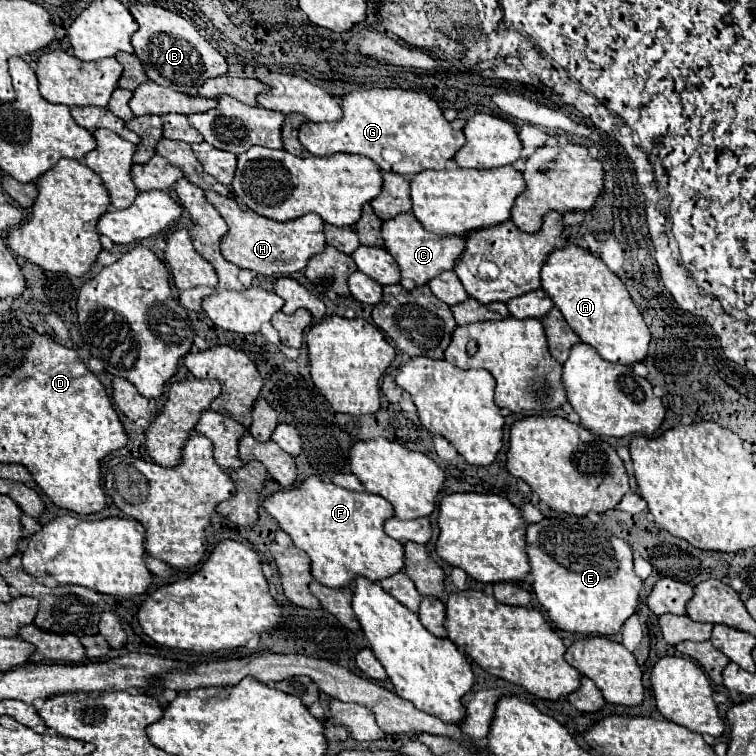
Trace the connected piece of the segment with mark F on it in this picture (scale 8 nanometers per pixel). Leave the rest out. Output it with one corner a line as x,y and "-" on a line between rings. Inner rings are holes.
308,477
292,489
270,495
264,501
264,509
292,537
294,545
308,553
314,579
326,587
348,587
356,577
378,583
404,569
404,545
384,533
384,521
394,517
394,509
380,495
356,493
324,483
318,477

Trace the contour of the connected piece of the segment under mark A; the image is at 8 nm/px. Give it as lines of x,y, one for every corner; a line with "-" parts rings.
570,243
548,257
542,271
542,289
562,311
564,319
576,331
580,341
592,345
600,357
628,367
646,359
650,331
626,285
604,265
602,259
594,257
580,245

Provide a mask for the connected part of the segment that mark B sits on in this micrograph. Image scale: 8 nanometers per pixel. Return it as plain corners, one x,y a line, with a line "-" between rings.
136,3
130,7
132,17
138,21
140,29
132,35
132,47
140,61
144,61
144,69
150,81
172,87
174,91
198,95
198,89
206,79
220,77
228,71
226,59
178,13
162,9
158,5
142,5

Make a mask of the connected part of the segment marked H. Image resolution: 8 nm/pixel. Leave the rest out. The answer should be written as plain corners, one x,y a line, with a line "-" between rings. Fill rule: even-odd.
214,191
206,193
206,199
220,211
220,215
224,217
224,221
230,227
230,231
224,237
224,243
220,247
224,251
224,257
242,269
250,269
250,271
256,271
266,277
292,275
292,273
302,271
308,265
308,261
314,255
322,253
326,247
324,221
316,213
308,213
302,219
294,219
292,223
280,223
280,221
272,221
268,217
260,217
258,213
244,207
236,199
222,197

